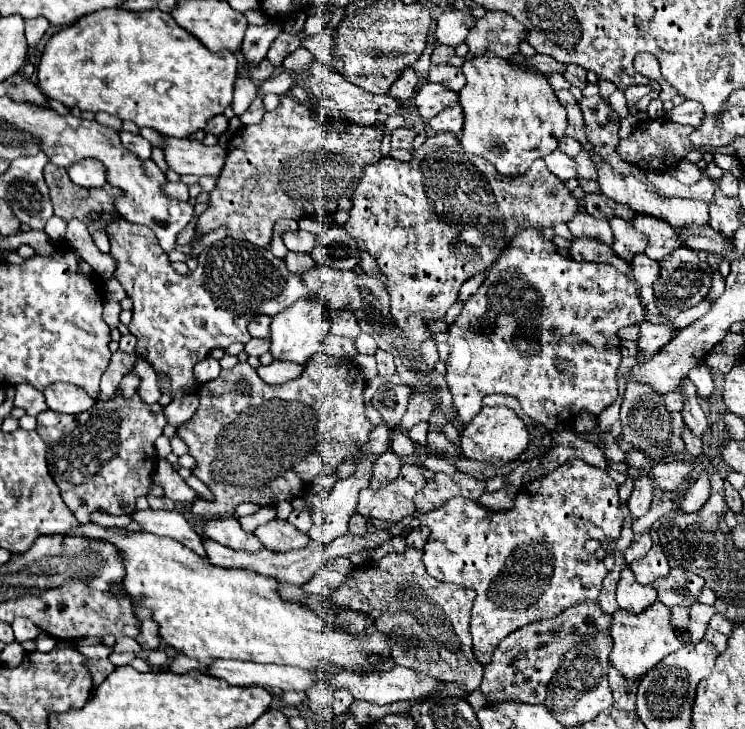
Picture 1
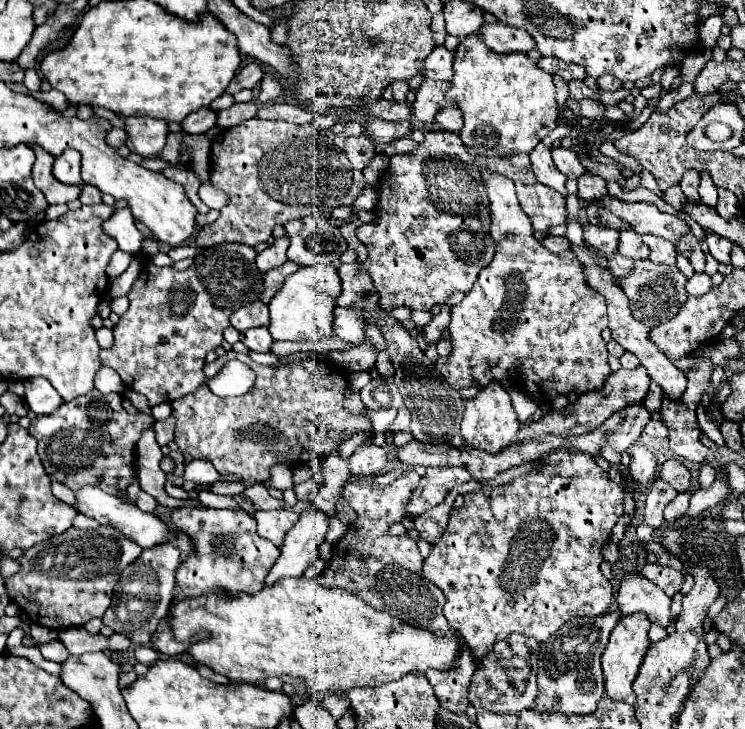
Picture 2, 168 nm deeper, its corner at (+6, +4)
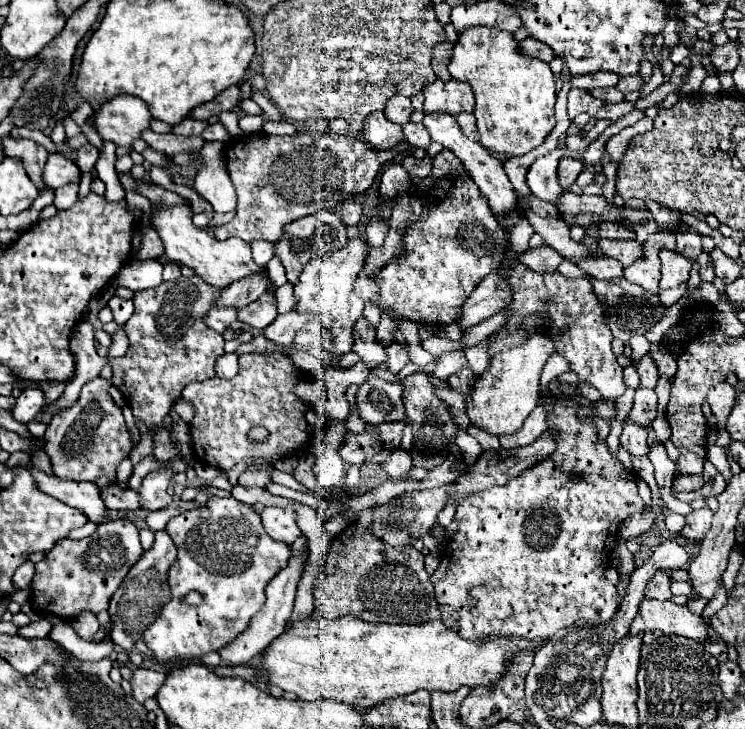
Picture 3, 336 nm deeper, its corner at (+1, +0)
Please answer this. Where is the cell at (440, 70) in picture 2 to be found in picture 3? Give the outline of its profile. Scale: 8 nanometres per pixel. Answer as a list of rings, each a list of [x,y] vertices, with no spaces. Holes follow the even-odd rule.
[[[442,43],[442,45],[438,45],[436,49],[434,49],[434,55],[432,55],[432,69],[434,69],[434,73],[436,73],[436,77],[440,79],[440,81],[450,81],[452,77],[450,77],[450,73],[448,73],[448,63],[450,63],[450,59],[452,59],[452,43]]]

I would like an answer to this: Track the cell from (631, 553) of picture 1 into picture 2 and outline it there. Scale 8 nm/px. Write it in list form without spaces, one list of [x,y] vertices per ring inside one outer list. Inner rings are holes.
[[[655,479],[655,481],[651,483],[649,493],[647,493],[645,515],[643,515],[645,523],[657,529],[657,527],[663,523],[663,509],[665,509],[665,505],[671,503],[675,497],[677,497],[677,491],[675,491],[671,485],[667,485],[667,483],[661,481],[661,479]]]

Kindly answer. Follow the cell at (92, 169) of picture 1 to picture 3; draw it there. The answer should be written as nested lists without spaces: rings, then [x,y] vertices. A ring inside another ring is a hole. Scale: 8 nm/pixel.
[[[52,153],[48,157],[46,167],[44,167],[44,181],[46,181],[48,187],[60,189],[60,187],[70,185],[70,183],[80,183],[82,181],[82,171],[70,159],[58,157],[58,155]]]

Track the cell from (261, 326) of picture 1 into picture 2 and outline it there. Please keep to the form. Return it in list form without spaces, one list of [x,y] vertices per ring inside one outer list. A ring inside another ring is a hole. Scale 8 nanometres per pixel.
[[[255,301],[249,305],[243,305],[241,309],[237,309],[231,317],[229,323],[237,329],[237,331],[245,331],[245,329],[253,329],[253,327],[261,327],[261,325],[269,325],[269,309],[267,305]]]

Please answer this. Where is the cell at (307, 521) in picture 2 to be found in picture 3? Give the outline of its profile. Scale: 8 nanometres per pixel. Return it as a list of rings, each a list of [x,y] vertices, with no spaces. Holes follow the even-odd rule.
[[[292,551],[292,557],[290,557],[290,561],[288,561],[288,567],[282,569],[282,571],[278,571],[278,575],[268,583],[268,587],[266,587],[266,603],[264,603],[264,607],[252,617],[248,629],[246,629],[244,633],[240,633],[230,645],[226,645],[226,649],[220,649],[220,655],[222,655],[222,659],[224,659],[226,663],[230,663],[230,665],[232,665],[232,663],[248,663],[248,661],[254,659],[260,651],[264,651],[266,645],[272,643],[272,639],[276,639],[276,637],[284,631],[284,627],[286,627],[286,623],[288,623],[288,619],[290,619],[290,615],[292,615],[292,609],[294,609],[294,599],[296,599],[296,591],[298,591],[298,581],[300,581],[300,577],[302,577],[302,573],[304,573],[304,561],[306,561],[306,557],[308,557],[308,551],[304,551],[304,553]]]

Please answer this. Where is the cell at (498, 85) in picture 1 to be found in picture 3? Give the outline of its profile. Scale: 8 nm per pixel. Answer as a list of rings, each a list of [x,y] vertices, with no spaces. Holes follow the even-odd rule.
[[[470,27],[462,31],[454,45],[448,71],[452,79],[468,83],[474,91],[474,117],[480,133],[478,143],[482,147],[510,157],[526,155],[554,129],[554,73],[548,63],[520,55],[518,41],[514,41],[512,33],[490,27]]]

